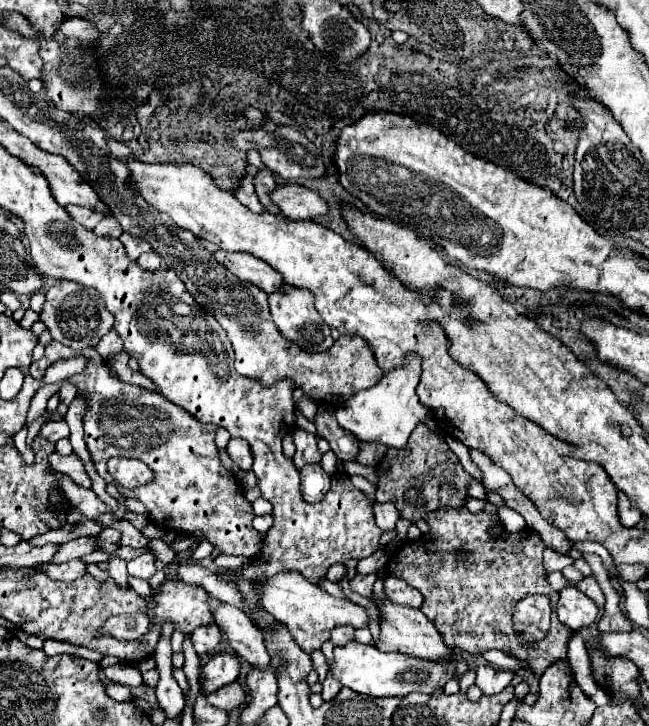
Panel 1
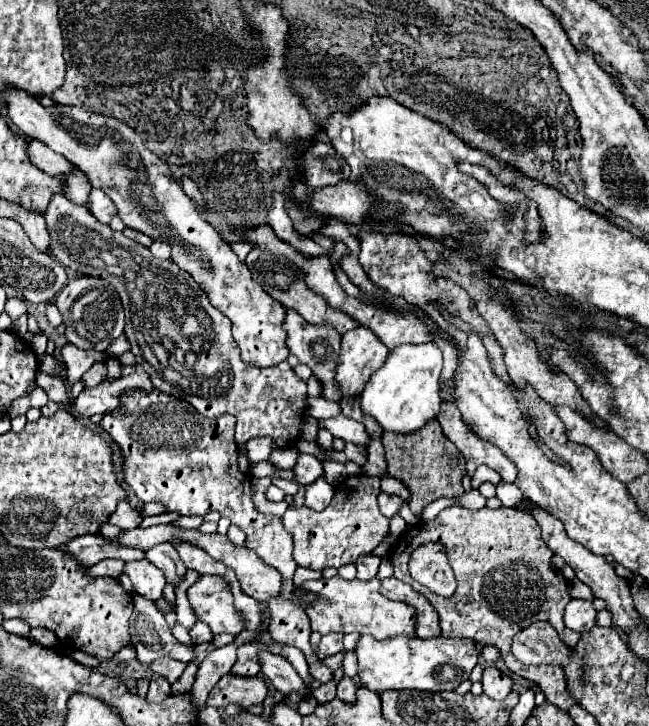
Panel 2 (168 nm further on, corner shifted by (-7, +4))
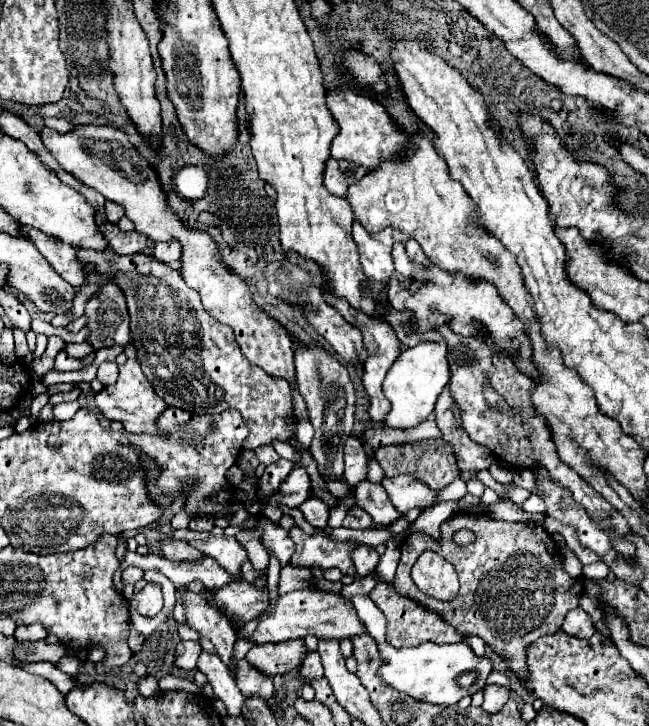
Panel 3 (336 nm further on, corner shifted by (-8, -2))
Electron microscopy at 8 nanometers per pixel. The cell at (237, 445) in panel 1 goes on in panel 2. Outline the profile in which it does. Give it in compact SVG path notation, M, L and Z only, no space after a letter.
M251 438L251 440L245 442L245 448L247 448L249 462L251 464L257 464L257 462L269 458L269 454L275 448L275 444L273 444L271 438Z

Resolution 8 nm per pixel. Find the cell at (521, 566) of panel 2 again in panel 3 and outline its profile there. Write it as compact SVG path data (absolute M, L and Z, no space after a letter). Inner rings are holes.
M456 512L440 526L440 532L440 542L436 542L424 532L412 532L402 542L402 558L396 570L396 578L392 582L396 592L414 598L428 610L438 612L464 636L480 636L508 662L510 672L524 680L524 676L528 674L528 644L532 644L540 636L554 634L560 630L568 610L578 608L578 600L584 594L584 580L568 576L562 566L562 554L558 544L540 524L500 522L490 518L488 514L464 516L464 512ZM462 528L470 528L476 534L476 542L468 546L458 546L456 542L452 542L452 530ZM424 550L432 550L444 556L444 560L448 560L456 568L460 578L460 590L452 602L428 598L412 582L410 568Z

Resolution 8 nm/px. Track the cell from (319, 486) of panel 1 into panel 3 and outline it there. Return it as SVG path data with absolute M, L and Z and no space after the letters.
M308 498L302 506L300 506L304 518L314 526L314 528L326 528L328 526L328 506L318 500L318 498Z

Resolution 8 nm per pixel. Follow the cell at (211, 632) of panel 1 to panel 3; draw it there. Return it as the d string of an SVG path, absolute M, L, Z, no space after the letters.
M180 640L176 644L176 660L174 660L174 666L184 670L184 672L190 672L196 668L196 660L200 656L200 642L198 640Z

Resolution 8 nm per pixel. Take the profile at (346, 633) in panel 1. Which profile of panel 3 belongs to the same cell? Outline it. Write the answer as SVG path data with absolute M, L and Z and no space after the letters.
M310 652L306 656L306 660L302 662L300 666L300 680L302 680L302 686L310 684L312 680L318 680L324 676L324 668L322 668L322 662L320 662L320 656L318 652Z

